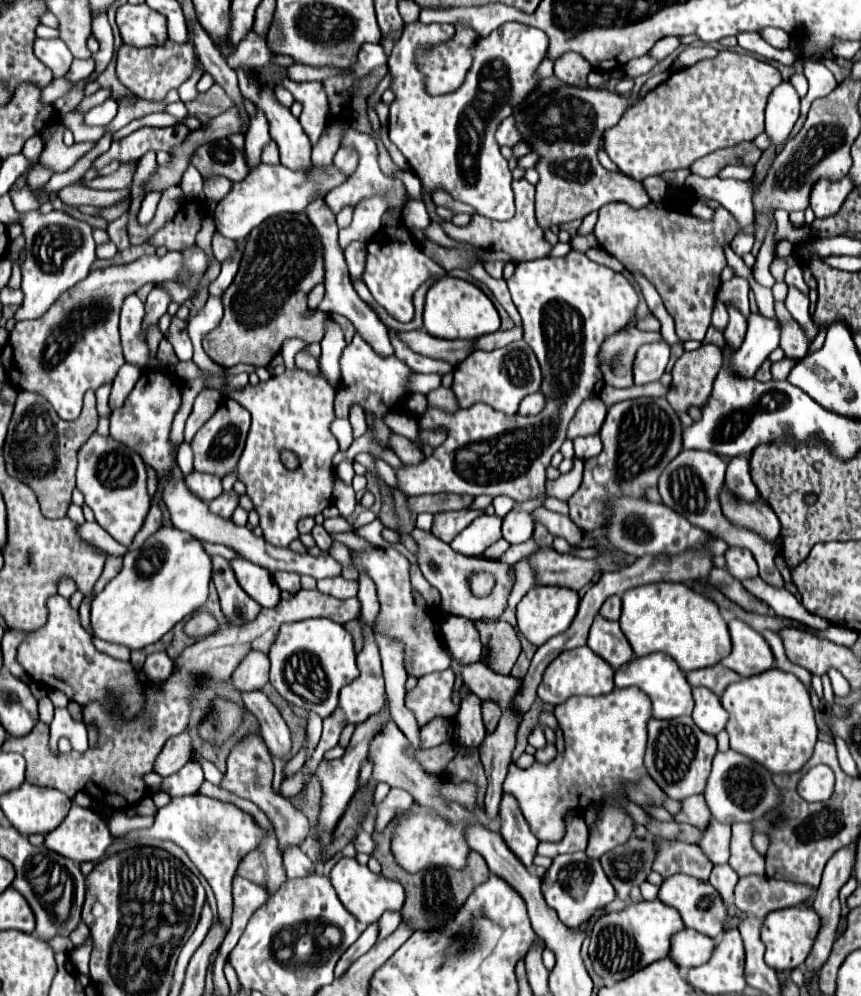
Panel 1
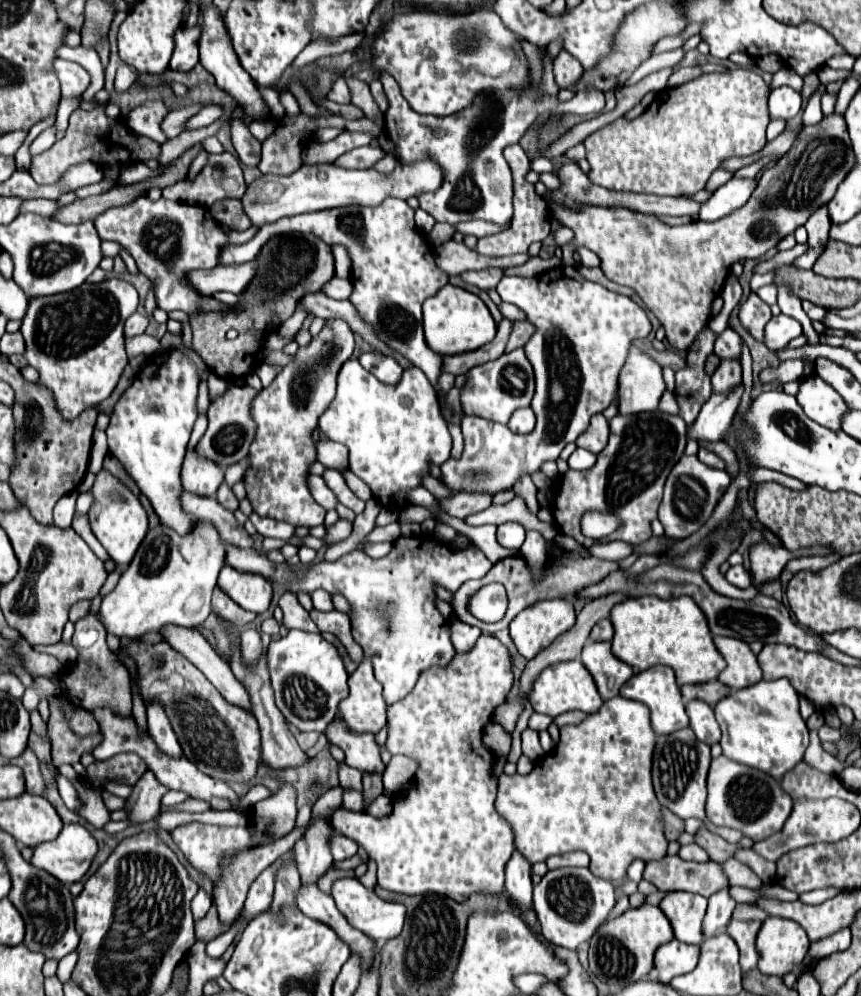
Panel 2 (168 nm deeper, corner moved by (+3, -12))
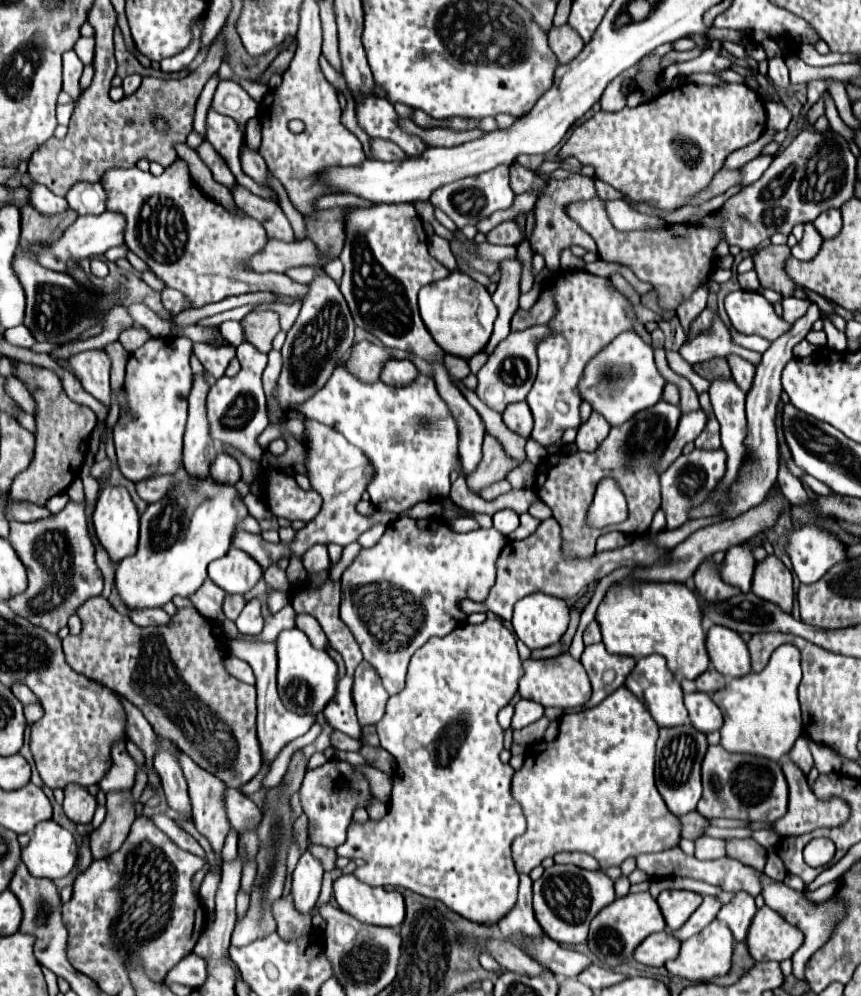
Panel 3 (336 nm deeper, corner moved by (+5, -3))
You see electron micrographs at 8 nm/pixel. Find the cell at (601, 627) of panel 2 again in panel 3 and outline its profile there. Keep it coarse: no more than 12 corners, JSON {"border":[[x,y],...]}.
{"border":[[590,622],[584,630],[584,644],[602,642],[600,626]]}

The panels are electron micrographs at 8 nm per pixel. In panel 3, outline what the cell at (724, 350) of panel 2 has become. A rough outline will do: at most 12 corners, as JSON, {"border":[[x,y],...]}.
{"border":[[730,356],[732,378],[744,392],[756,374],[750,362]]}

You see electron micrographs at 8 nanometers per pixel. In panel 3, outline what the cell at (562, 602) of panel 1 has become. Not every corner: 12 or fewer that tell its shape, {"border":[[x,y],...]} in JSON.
{"border":[[546,594],[516,604],[516,636],[530,650],[556,644],[570,608]]}

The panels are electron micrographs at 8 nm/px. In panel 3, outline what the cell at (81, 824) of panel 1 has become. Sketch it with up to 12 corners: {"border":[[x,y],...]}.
{"border":[[40,822],[22,848],[36,878],[64,878],[78,860],[74,834]]}

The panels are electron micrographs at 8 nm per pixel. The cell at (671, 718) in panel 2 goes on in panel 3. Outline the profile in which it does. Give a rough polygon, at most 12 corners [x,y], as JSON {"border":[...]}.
{"border":[[660,654],[640,658],[626,688],[658,726],[682,726],[680,682]]}

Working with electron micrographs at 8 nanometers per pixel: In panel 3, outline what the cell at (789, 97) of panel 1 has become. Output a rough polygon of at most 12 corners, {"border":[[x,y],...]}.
{"border":[[768,58],[768,76],[778,88],[790,84],[784,58]]}

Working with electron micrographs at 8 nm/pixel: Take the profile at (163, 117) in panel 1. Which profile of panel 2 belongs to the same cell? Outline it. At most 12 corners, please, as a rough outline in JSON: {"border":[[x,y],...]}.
{"border":[[200,107],[168,111],[162,121],[166,137],[184,131],[184,123],[198,113]]}

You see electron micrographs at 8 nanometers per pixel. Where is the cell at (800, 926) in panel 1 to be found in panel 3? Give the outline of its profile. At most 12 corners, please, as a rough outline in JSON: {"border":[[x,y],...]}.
{"border":[[768,906],[746,936],[756,962],[782,962],[804,934]]}

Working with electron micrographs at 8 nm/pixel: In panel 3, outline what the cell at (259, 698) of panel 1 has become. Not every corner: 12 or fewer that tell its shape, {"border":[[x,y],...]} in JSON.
{"border":[[160,608],[128,610],[136,626],[168,624]]}

